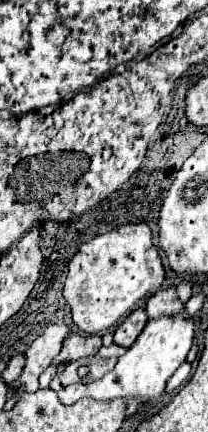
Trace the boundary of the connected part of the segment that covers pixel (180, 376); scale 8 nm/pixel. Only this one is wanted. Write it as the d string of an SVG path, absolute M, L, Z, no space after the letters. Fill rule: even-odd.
M189 362L181 364L179 370L177 370L177 374L173 374L173 378L167 382L167 392L171 392L171 390L179 388L181 384L185 384L187 378L189 378L189 372L191 372L191 364Z

